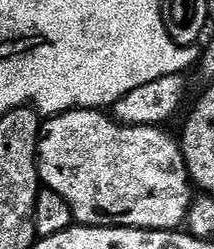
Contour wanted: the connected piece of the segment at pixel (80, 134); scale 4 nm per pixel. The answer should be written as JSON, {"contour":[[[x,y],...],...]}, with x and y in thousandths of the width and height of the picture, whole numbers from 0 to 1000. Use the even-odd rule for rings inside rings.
{"contour":[[[327,438],[313,454],[262,454],[220,466],[192,490],[178,522],[178,723],[210,755],[262,767],[262,783],[280,783],[280,799],[299,799],[299,815],[318,815],[346,884],[369,904],[435,904],[444,920],[547,912],[556,920],[827,924],[864,892],[879,827],[897,803],[897,779],[888,779],[897,731],[888,691],[869,679],[869,643],[850,618],[846,578],[818,554],[808,566],[771,534],[776,526],[771,514],[734,502],[715,502],[710,510],[556,502],[509,450],[472,438]]]}

